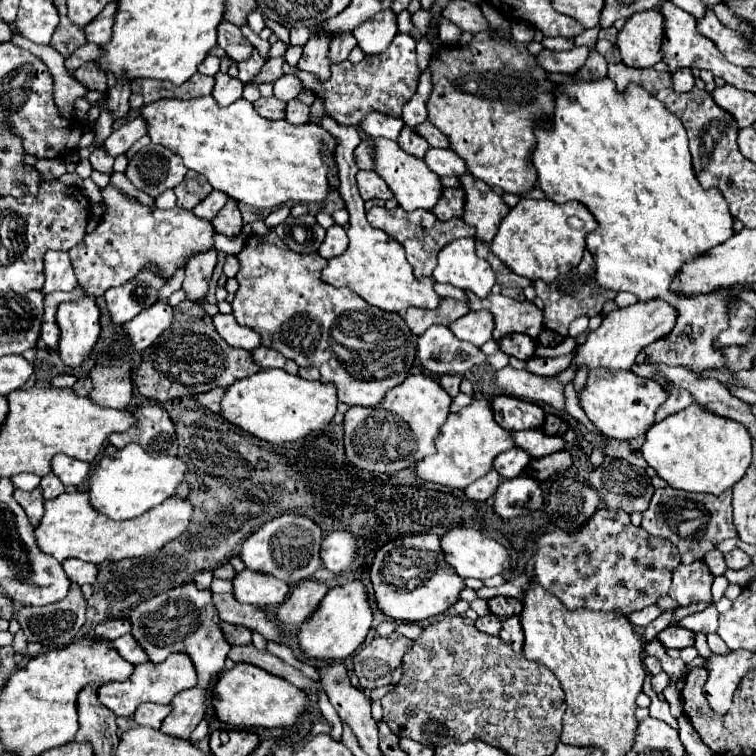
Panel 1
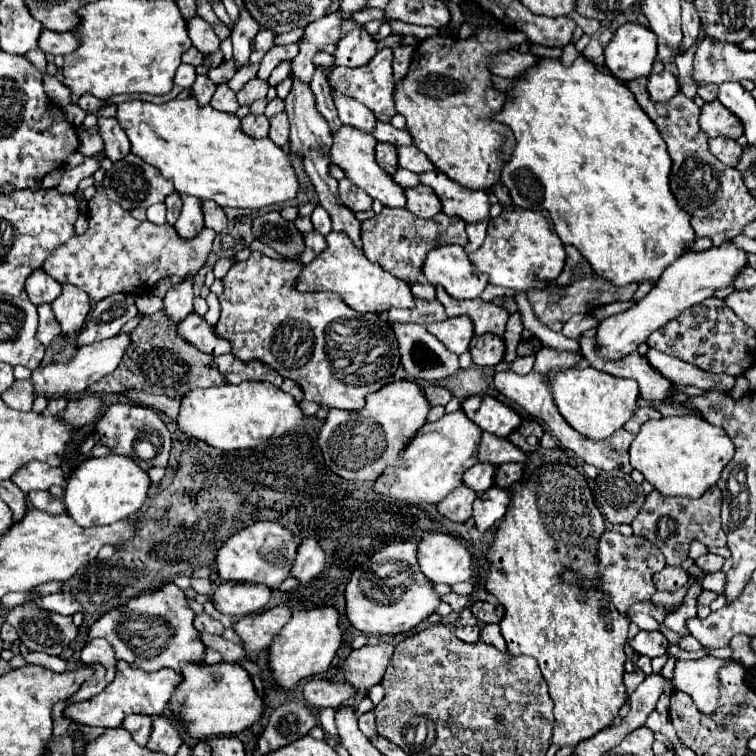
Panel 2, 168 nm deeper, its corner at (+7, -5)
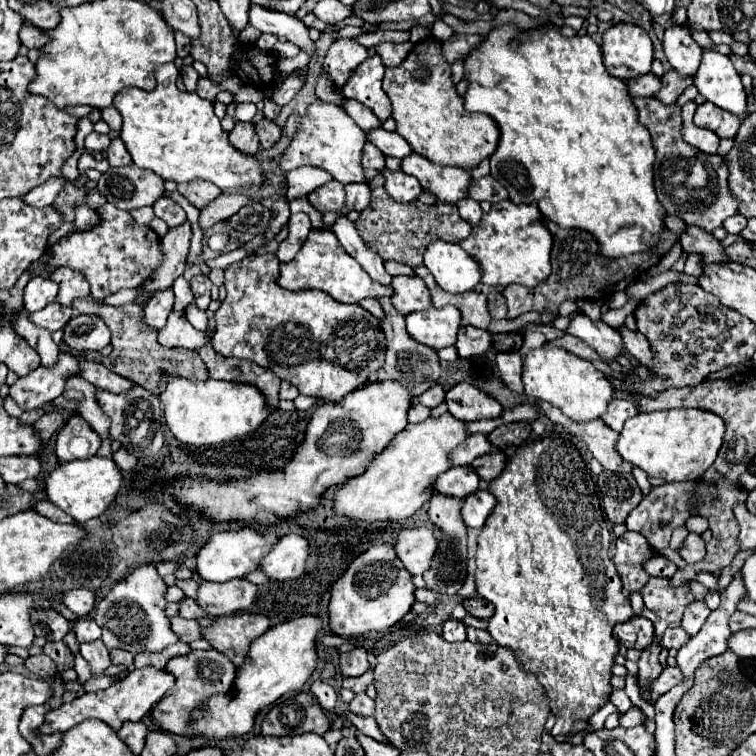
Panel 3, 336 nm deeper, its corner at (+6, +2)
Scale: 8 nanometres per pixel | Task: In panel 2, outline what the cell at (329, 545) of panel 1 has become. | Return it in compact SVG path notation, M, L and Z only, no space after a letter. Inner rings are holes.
M306 538L298 546L296 562L292 566L292 576L296 576L304 584L314 580L324 570L324 566L326 566L326 554L322 546L314 538Z

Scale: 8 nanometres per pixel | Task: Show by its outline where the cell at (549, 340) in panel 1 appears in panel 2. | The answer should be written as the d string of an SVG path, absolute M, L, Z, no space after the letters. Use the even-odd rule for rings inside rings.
M530 338L530 340L522 340L518 344L518 356L528 356L528 354L536 354L538 348L542 348L542 342L538 338Z

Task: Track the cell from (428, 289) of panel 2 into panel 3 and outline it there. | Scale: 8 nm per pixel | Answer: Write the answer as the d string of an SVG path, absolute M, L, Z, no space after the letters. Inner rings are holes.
M385 261L385 269L389 275L413 275L413 269L409 265L397 263L397 261Z

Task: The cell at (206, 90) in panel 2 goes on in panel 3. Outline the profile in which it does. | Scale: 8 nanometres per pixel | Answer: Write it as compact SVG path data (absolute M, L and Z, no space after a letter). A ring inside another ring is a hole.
M185 65L185 67L181 67L181 79L183 79L187 91L195 91L195 87L197 87L197 79L199 79L199 73L197 73L191 65Z

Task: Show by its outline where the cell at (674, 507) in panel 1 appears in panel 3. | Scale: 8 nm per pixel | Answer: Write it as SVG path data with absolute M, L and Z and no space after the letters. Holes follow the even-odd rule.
M685 481L685 483L665 483L661 487L653 487L651 493L647 497L643 497L643 501L629 513L625 527L627 531L635 531L639 535L643 535L653 547L657 549L665 549L669 547L669 539L671 539L671 531L675 527L685 525L689 513L689 499L691 499L691 491L695 489L693 481Z

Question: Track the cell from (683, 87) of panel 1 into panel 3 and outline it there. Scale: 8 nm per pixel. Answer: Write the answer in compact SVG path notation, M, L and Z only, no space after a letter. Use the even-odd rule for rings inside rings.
M645 73L643 77L627 81L627 89L631 97L653 97L661 89L661 79L653 73Z

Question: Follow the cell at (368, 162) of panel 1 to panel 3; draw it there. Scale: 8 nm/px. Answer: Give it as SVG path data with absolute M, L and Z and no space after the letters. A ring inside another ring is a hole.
M297 167L287 173L287 201L293 201L295 197L305 197L307 193L315 191L317 187L325 185L333 177L319 169L319 167Z

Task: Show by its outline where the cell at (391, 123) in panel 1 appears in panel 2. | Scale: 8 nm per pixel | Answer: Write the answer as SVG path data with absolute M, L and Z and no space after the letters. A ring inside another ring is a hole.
M332 92L332 98L334 98L334 104L338 108L338 116L340 116L342 124L370 132L370 134L374 132L376 120L374 120L374 114L370 112L370 108L366 108L364 104L356 102L352 98L336 94L336 92Z

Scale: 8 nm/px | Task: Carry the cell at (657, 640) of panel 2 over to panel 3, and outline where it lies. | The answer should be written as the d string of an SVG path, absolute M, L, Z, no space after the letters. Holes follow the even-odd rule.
M631 617L629 621L625 623L619 623L615 625L613 629L615 633L615 639L619 643L623 643L627 649L629 647L635 647L635 649L645 649L651 645L653 637L655 637L655 629L653 629L653 623L645 617Z

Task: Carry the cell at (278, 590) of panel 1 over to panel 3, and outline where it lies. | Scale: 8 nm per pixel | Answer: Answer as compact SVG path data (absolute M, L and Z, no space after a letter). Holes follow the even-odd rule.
M231 579L227 583L201 583L195 601L209 617L215 619L249 609L255 595L257 585L247 579Z

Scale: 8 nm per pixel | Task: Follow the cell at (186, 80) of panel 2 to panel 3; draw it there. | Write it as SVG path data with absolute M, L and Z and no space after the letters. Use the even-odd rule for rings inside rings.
M175 63L155 69L155 75L157 87L153 91L131 87L115 95L113 101L123 117L119 137L133 157L133 163L175 183L203 179L215 183L221 191L231 187L261 185L265 177L257 159L243 155L229 145L227 133L221 129L221 123L213 113L213 103L197 97L195 93L179 91L176 86L179 71Z

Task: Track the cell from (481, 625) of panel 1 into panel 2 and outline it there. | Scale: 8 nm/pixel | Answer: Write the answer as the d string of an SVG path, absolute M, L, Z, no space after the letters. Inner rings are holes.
M456 626L454 634L464 642L478 642L480 640L480 626Z

